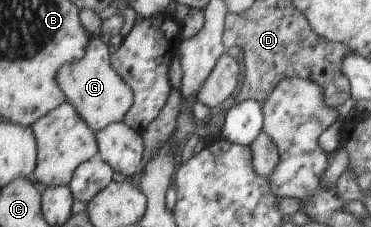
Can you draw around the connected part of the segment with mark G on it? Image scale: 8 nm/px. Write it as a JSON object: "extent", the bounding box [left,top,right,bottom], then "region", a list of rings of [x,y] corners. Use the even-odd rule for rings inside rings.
{"extent":[56,36,132,132],"region":[[[96,36],[88,45],[83,59],[70,64],[62,64],[58,68],[56,83],[66,101],[77,110],[85,124],[94,132],[122,121],[124,114],[132,106],[132,92],[111,68],[107,45],[100,40],[99,36]]]}

